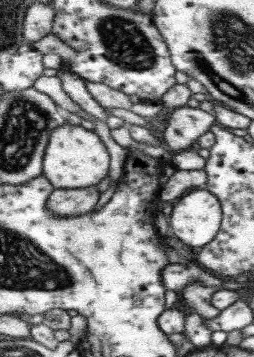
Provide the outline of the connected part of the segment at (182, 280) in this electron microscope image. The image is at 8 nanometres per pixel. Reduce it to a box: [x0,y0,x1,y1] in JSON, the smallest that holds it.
[162,261,223,291]

